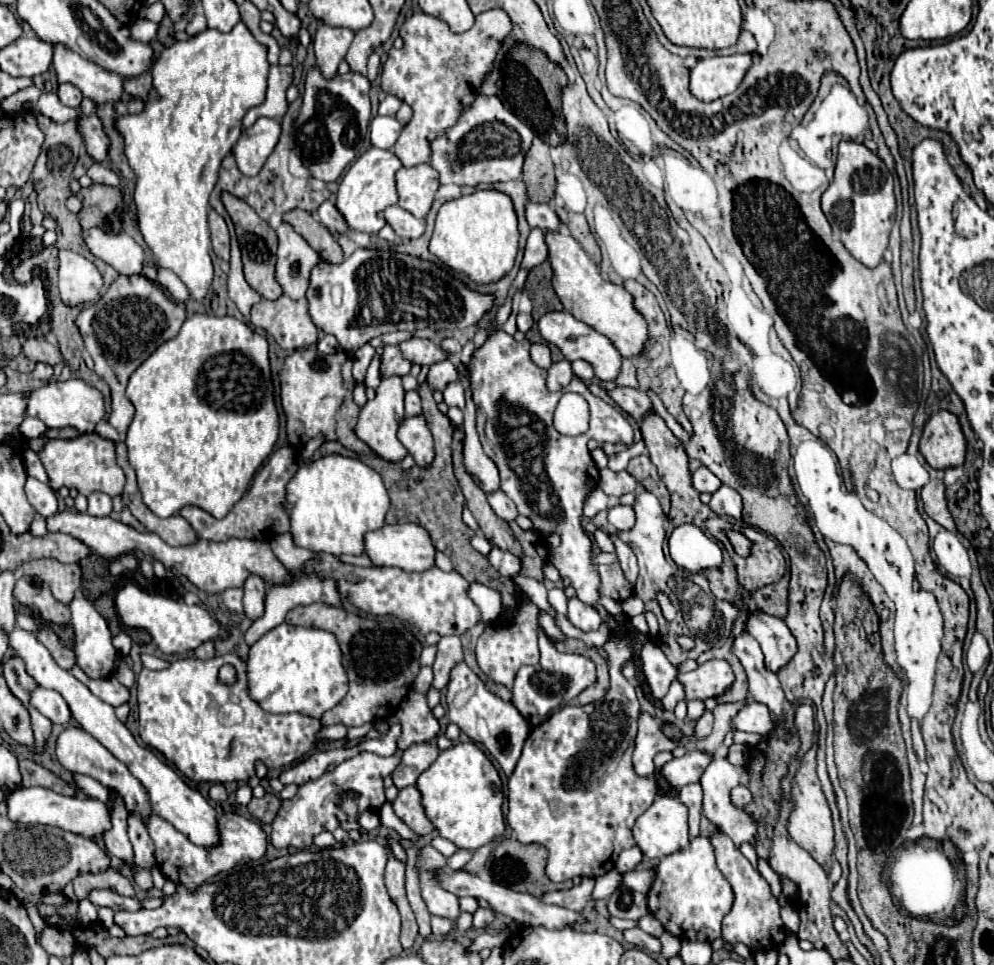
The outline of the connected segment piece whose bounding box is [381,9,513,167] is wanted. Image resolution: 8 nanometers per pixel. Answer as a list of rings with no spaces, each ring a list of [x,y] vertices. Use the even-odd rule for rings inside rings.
[[[489,9],[475,17],[475,25],[465,33],[453,33],[447,23],[423,11],[413,13],[401,27],[403,49],[391,49],[383,65],[381,89],[399,97],[413,109],[411,121],[403,127],[397,143],[393,145],[403,167],[429,163],[431,143],[445,135],[457,119],[469,109],[479,93],[481,83],[493,71],[497,51],[511,35],[513,23],[503,9]]]

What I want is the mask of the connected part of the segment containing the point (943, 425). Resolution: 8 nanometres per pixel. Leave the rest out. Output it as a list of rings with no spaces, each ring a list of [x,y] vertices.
[[[939,409],[925,423],[919,451],[925,455],[927,463],[935,469],[963,465],[967,441],[957,415],[947,409]]]

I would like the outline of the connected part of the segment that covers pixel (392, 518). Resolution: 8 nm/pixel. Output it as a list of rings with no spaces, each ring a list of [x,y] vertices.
[[[423,387],[419,391],[421,395],[421,401],[423,401],[423,415],[427,419],[427,425],[429,425],[429,431],[435,439],[435,459],[429,467],[411,467],[407,471],[399,469],[399,467],[387,467],[387,461],[381,459],[381,457],[363,457],[363,463],[373,467],[385,487],[387,487],[387,493],[391,497],[391,509],[387,513],[387,525],[395,525],[395,523],[419,523],[423,525],[437,551],[445,553],[455,571],[461,573],[467,581],[477,581],[477,583],[483,583],[491,589],[497,589],[501,593],[501,603],[503,603],[503,609],[509,611],[515,607],[515,601],[517,601],[517,591],[515,591],[515,583],[507,577],[503,577],[499,571],[495,571],[489,563],[487,557],[483,557],[481,553],[477,553],[473,547],[471,547],[471,535],[475,535],[475,531],[471,527],[467,527],[461,519],[461,509],[455,509],[455,503],[457,503],[457,495],[459,495],[459,483],[453,475],[453,465],[451,465],[451,437],[453,437],[453,431],[455,431],[455,425],[451,423],[451,419],[447,415],[443,415],[439,409],[437,409],[437,403],[433,401],[433,397],[429,395],[429,387]]]

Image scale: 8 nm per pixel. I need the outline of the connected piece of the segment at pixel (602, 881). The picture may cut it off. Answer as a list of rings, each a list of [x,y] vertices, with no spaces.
[[[611,869],[607,875],[597,879],[597,885],[593,889],[593,899],[607,899],[623,881],[623,873],[619,873],[617,869]]]

